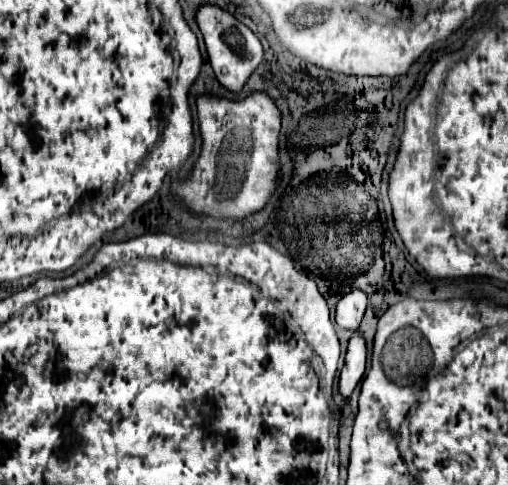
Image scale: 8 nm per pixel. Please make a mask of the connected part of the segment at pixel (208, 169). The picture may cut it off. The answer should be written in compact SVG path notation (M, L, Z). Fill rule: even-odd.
M252 93L244 101L228 101L214 97L198 97L198 119L202 133L202 153L194 165L192 177L176 185L184 205L196 213L206 213L218 219L242 219L260 211L276 187L278 171L278 133L280 111L264 93Z

